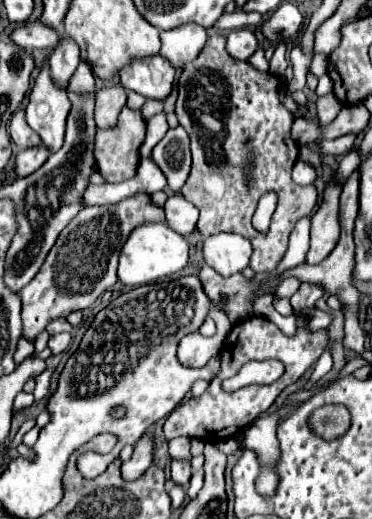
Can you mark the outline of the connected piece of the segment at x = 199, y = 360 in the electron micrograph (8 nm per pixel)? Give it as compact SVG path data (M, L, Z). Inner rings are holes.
M199 331L185 335L181 339L177 357L187 367L203 367L213 355L217 355L223 347L223 341L217 341L215 337L203 337Z

